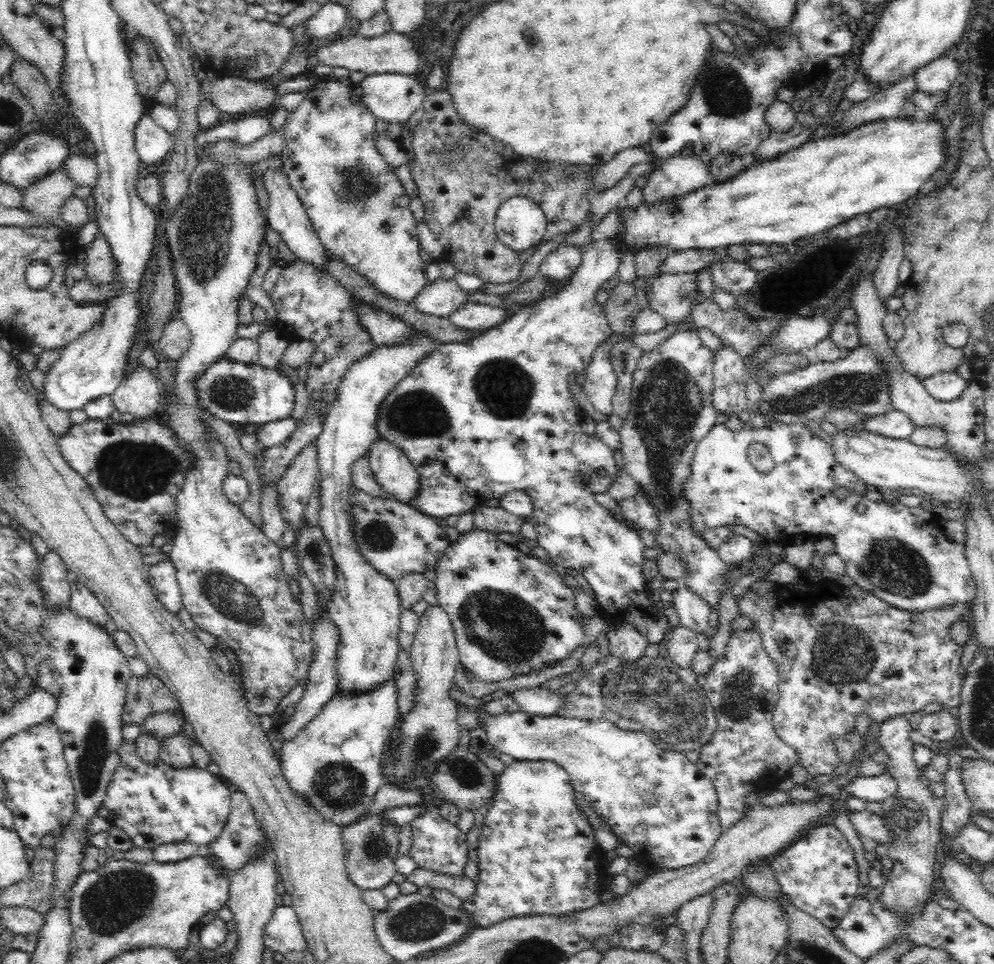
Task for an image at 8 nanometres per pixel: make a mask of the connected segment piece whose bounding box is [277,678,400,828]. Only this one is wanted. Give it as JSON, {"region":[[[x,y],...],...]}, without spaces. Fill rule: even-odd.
{"region":[[[393,678],[367,695],[332,697],[304,728],[279,750],[279,767],[285,783],[308,807],[340,828],[370,812],[374,796],[385,784],[381,757],[399,722]]]}

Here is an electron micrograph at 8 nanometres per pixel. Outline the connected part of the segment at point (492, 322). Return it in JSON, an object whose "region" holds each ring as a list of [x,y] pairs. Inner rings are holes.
{"region":[[[466,303],[462,308],[447,316],[450,322],[466,332],[494,328],[506,320],[505,309],[483,303]]]}

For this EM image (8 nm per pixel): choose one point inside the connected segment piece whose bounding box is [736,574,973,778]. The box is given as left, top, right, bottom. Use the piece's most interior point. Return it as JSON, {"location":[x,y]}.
{"location":[840,651]}

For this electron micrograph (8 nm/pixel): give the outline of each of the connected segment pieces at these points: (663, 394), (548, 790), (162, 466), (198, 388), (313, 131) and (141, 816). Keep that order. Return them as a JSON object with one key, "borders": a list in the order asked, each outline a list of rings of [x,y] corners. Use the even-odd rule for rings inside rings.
{"borders":[[[[696,329],[679,330],[652,351],[644,351],[637,362],[631,390],[631,409],[619,430],[620,450],[625,470],[649,498],[659,512],[663,526],[656,536],[656,548],[677,556],[683,566],[681,584],[692,591],[694,596],[708,604],[712,614],[720,610],[721,591],[729,572],[725,562],[706,542],[692,533],[688,520],[688,503],[680,497],[680,485],[688,478],[690,462],[701,438],[716,424],[716,409],[711,403],[713,387],[713,364],[715,354],[702,345]]],[[[514,761],[506,766],[500,775],[495,777],[493,793],[491,799],[487,802],[484,824],[480,828],[481,833],[478,840],[477,866],[480,874],[478,874],[475,891],[472,893],[472,896],[469,900],[462,901],[460,907],[465,911],[475,927],[486,928],[493,924],[498,924],[503,920],[520,918],[520,916],[574,916],[603,904],[602,900],[600,900],[600,894],[609,890],[609,879],[611,877],[606,868],[602,866],[604,864],[605,851],[598,845],[594,830],[590,826],[591,824],[584,818],[582,812],[580,812],[580,808],[576,806],[574,789],[570,775],[561,766],[547,761]]],[[[158,418],[135,420],[130,425],[122,422],[88,420],[82,424],[72,424],[70,432],[58,438],[60,451],[65,460],[93,489],[101,503],[104,515],[124,536],[125,540],[138,546],[152,546],[153,538],[166,534],[175,528],[172,523],[176,511],[176,498],[182,491],[188,474],[195,470],[198,461],[195,452],[176,436],[172,424]]],[[[226,354],[213,360],[193,381],[195,397],[201,409],[224,422],[232,424],[266,424],[281,418],[291,416],[294,408],[294,389],[286,375],[277,368],[270,369],[260,366],[258,363],[248,365],[233,361]]],[[[321,78],[284,121],[287,143],[280,154],[281,164],[323,248],[364,276],[367,282],[389,299],[413,304],[416,296],[429,284],[424,272],[426,263],[420,256],[417,220],[410,211],[410,196],[400,183],[396,171],[384,162],[374,148],[375,116],[354,94],[349,84],[344,84],[342,80]]],[[[134,741],[123,742],[117,754],[119,755],[119,764],[112,782],[109,782],[103,806],[109,810],[108,820],[113,826],[128,834],[134,847],[153,850],[162,844],[191,842],[205,849],[207,845],[218,838],[226,826],[231,802],[231,792],[218,777],[210,774],[207,769],[195,766],[174,770],[168,768],[162,761],[158,761],[156,764],[144,764],[138,759]]]]}

